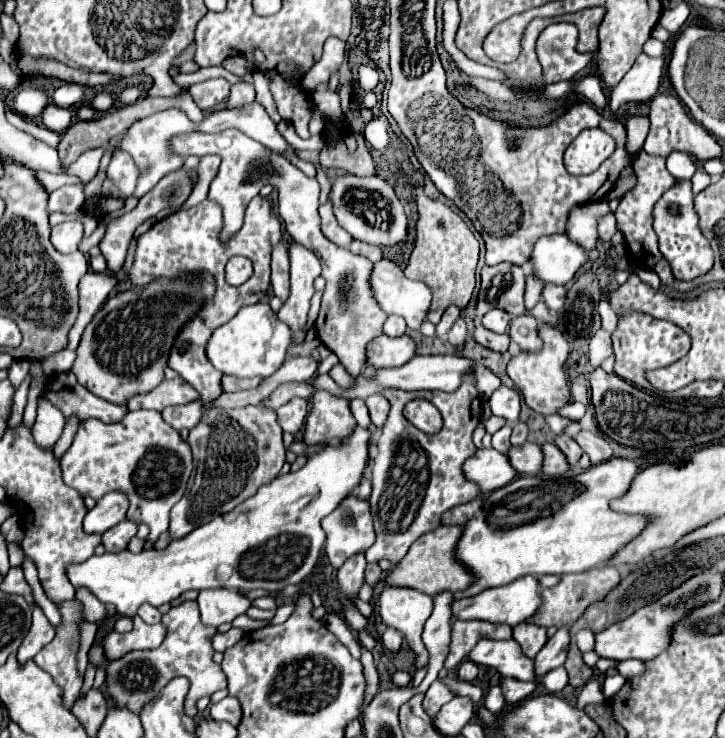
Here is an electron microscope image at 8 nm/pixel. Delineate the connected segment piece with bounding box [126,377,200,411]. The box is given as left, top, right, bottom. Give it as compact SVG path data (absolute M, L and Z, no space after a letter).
M176 377L172 381L164 381L160 383L160 387L152 389L150 393L142 393L142 395L134 395L128 401L128 409L156 409L162 411L168 405L184 405L190 401L196 401L200 395L182 379Z

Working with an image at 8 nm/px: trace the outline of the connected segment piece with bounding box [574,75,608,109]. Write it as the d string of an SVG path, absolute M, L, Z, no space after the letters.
M590 75L586 79L582 79L576 87L574 87L582 97L586 97L592 105L596 105L598 109L606 109L608 107L608 101L602 93L602 85L600 85L600 79L596 75Z

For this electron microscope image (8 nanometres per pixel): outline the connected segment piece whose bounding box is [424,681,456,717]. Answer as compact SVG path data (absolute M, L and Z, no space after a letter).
M436 681L436 683L432 683L432 687L426 691L424 709L426 709L426 713L428 713L430 717L434 717L434 715L440 711L440 707L442 707L444 703L448 703L450 699L454 699L454 697L456 697L456 693L454 693L446 683Z

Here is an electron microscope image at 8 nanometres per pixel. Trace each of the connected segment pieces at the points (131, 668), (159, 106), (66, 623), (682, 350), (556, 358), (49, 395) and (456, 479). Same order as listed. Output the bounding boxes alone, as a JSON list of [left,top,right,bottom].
[[88,601,228,717],[57,87,204,163],[36,599,82,709],[612,313,691,391],[506,325,570,415],[40,371,128,423],[366,373,482,565]]

